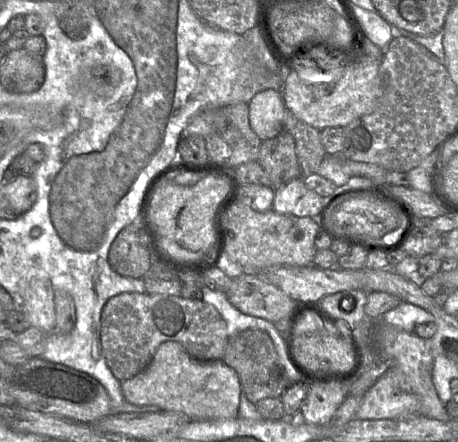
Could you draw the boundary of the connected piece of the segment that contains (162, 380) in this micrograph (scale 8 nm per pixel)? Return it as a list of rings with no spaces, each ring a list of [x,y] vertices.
[[[176,341],[162,343],[147,368],[133,378],[122,381],[121,389],[125,399],[133,405],[174,411],[189,421],[238,417],[241,384],[236,371],[222,359],[195,359]]]

